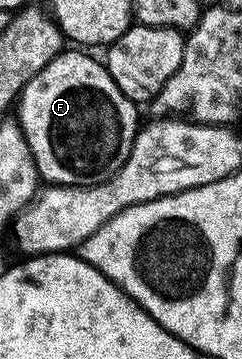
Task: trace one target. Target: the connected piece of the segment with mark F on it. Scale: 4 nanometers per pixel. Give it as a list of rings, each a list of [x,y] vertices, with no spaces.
[[[77,51],[81,53],[65,53],[53,58],[45,65],[43,71],[39,71],[26,83],[25,88],[19,94],[19,104],[21,103],[21,117],[19,116],[19,124],[21,130],[25,132],[25,138],[29,144],[31,155],[37,164],[38,174],[42,178],[45,177],[46,182],[52,183],[54,186],[91,186],[103,184],[116,175],[116,173],[128,161],[128,156],[131,155],[133,144],[139,132],[139,124],[137,125],[137,109],[138,106],[131,99],[127,99],[127,95],[123,95],[123,91],[119,91],[119,87],[115,83],[115,79],[111,79],[109,70],[105,68],[100,60],[97,61],[93,57],[88,57],[88,52]]]

